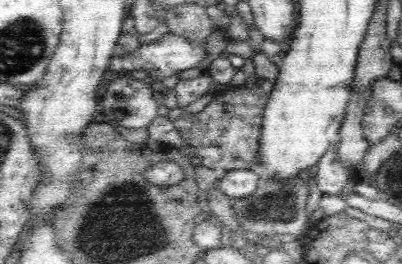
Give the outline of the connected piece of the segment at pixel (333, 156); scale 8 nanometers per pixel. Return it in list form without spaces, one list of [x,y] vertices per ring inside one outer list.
[[[336,148],[326,152],[320,160],[313,174],[317,182],[317,187],[322,194],[337,195],[345,187],[349,172],[343,169],[342,162],[338,157]]]

